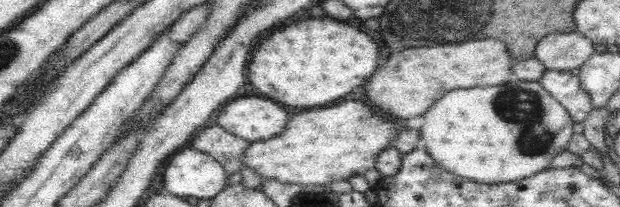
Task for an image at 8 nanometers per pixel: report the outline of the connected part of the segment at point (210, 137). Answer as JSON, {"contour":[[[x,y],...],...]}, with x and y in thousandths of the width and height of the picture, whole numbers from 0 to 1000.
{"contour":[[[352,599],[332,614],[306,681],[310,715],[327,729],[353,778],[368,845],[387,826],[394,802],[390,754],[400,696],[402,681],[368,643]]]}

